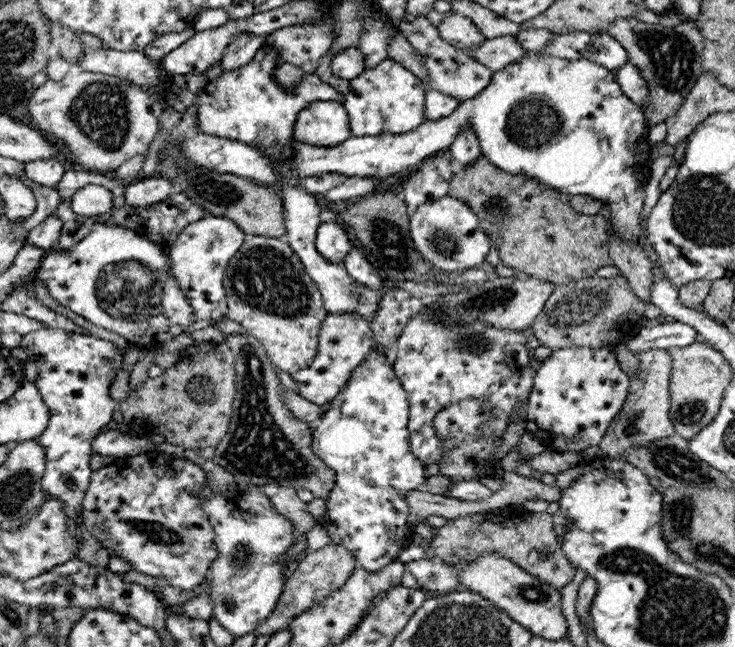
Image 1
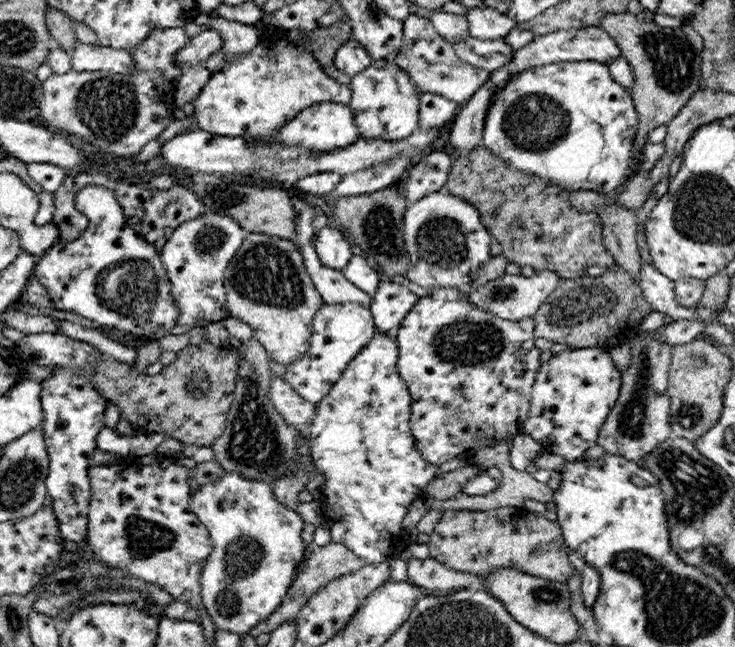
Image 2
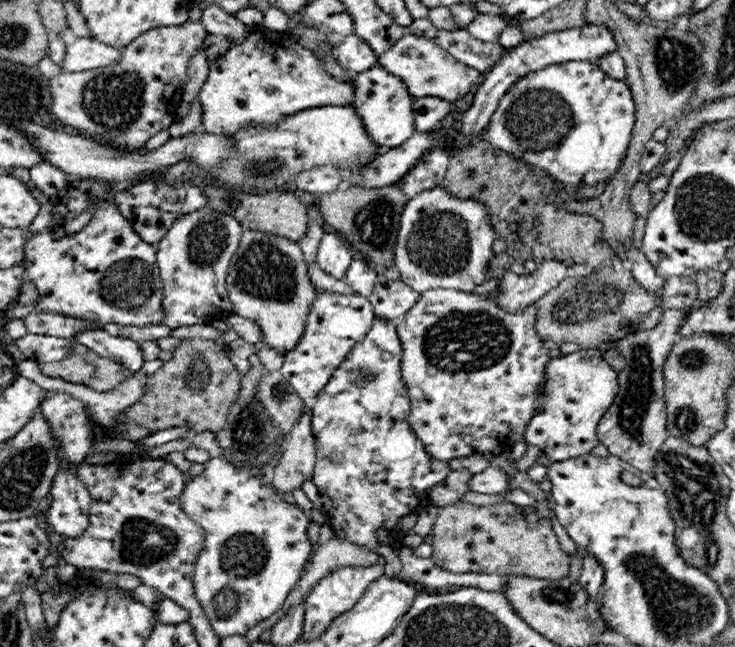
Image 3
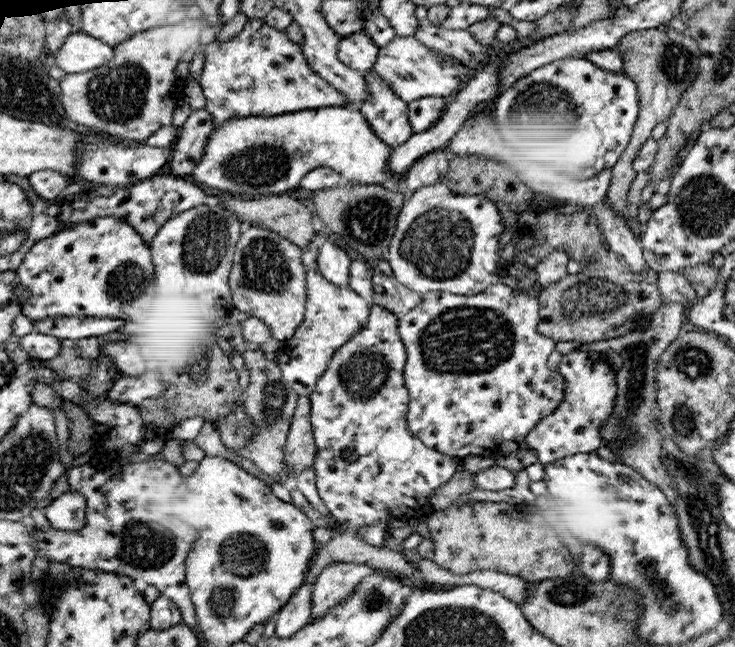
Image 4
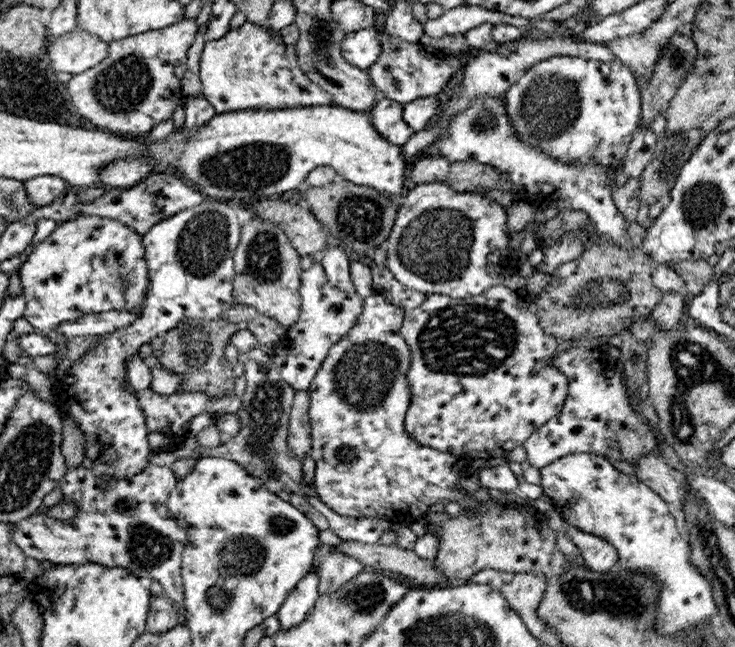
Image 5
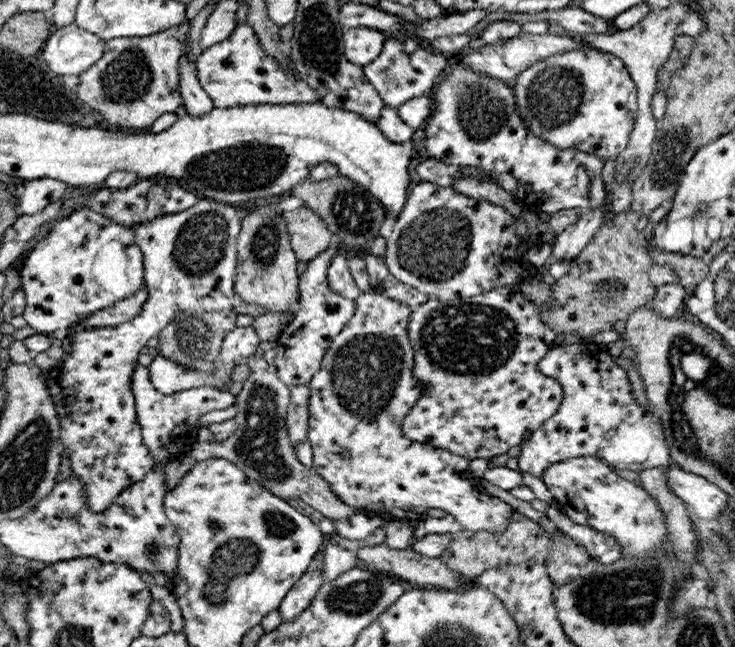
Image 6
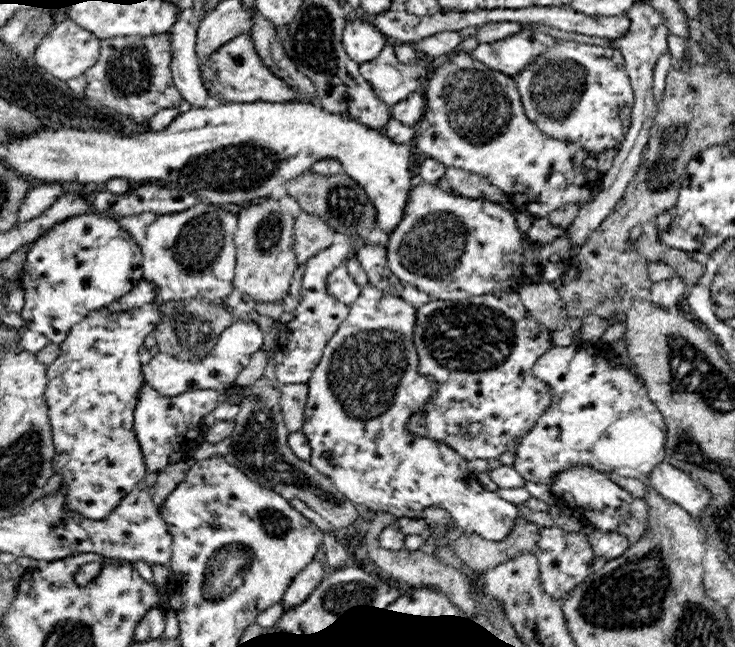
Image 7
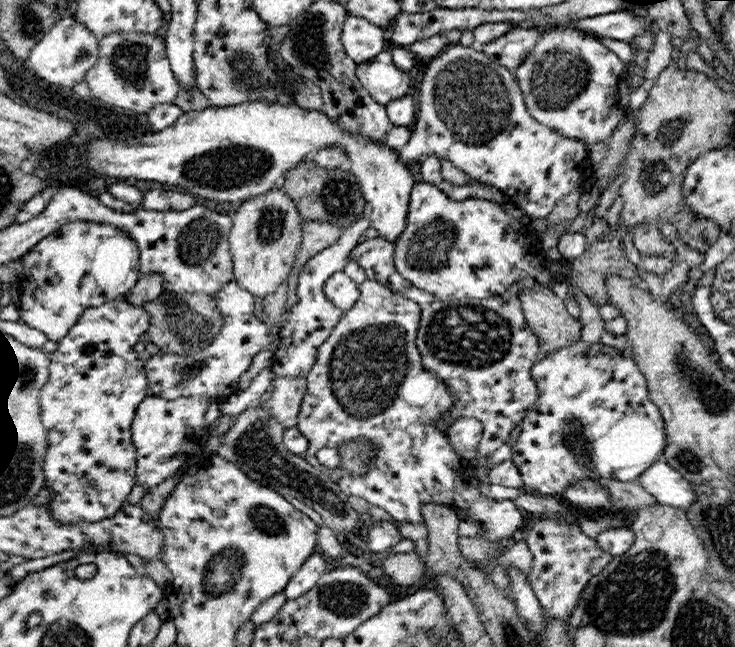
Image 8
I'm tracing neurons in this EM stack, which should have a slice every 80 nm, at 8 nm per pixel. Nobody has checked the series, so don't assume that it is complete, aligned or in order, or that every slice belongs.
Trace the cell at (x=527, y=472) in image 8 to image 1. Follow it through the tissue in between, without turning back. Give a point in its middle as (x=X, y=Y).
(x=574, y=397)

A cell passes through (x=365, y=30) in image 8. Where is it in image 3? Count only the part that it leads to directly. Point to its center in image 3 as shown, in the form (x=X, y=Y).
(x=353, y=53)

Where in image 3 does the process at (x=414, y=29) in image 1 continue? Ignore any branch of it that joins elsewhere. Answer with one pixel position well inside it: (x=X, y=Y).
(x=427, y=68)

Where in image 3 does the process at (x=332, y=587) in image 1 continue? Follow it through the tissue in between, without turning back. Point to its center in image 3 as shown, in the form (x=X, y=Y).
(x=338, y=553)

